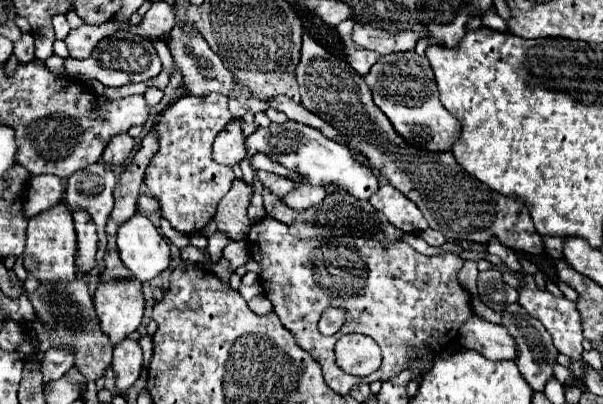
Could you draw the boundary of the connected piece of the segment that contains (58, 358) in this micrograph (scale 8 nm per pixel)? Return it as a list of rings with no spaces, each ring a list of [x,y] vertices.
[[[50,351],[50,353],[46,353],[44,361],[40,363],[40,373],[42,373],[44,385],[64,377],[64,373],[72,367],[74,357],[70,357],[70,353],[72,351]]]

